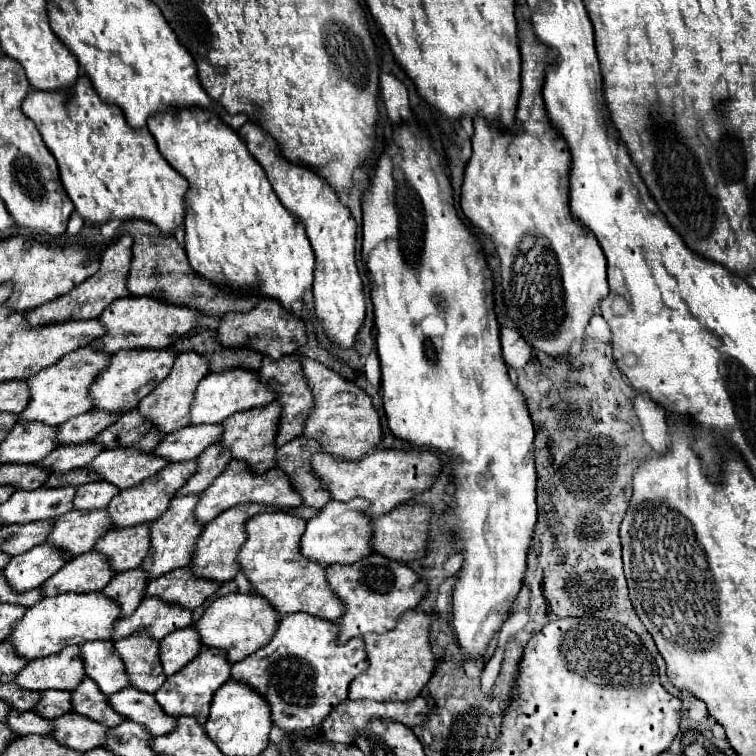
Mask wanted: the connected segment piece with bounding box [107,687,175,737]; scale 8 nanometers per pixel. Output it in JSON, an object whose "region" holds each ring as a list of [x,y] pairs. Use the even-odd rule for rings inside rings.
{"region":[[[125,687],[107,697],[109,705],[125,719],[143,725],[153,737],[165,735],[173,729],[175,719],[169,717],[163,709],[159,709],[153,695],[137,691],[133,687]]]}

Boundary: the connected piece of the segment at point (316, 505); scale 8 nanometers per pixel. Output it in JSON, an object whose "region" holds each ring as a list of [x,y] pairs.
{"region":[[[299,435],[293,441],[279,447],[275,453],[275,467],[287,475],[293,489],[301,495],[303,505],[313,509],[321,509],[321,505],[325,505],[331,499],[325,487],[321,487],[319,479],[313,475],[309,465],[311,455],[319,451],[317,447],[317,441]]]}

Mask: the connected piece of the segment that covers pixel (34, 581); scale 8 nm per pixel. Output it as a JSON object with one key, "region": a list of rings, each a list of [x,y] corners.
{"region":[[[37,545],[31,551],[11,557],[11,561],[1,571],[15,593],[25,593],[37,589],[43,581],[55,575],[65,565],[63,553],[51,549],[49,545]]]}

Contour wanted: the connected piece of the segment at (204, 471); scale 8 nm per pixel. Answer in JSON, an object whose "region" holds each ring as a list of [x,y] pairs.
{"region":[[[215,443],[209,449],[205,449],[199,457],[197,457],[197,471],[187,479],[187,483],[175,493],[175,497],[183,497],[183,495],[191,495],[191,493],[201,493],[209,483],[213,483],[213,479],[227,467],[229,461],[229,453],[225,453],[225,449]]]}

